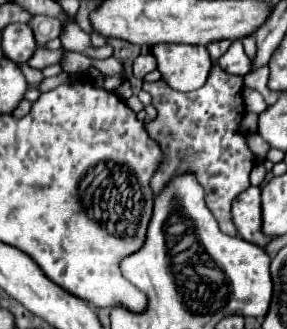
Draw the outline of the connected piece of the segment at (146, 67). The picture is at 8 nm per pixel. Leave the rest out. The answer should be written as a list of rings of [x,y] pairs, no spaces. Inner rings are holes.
[[[140,54],[136,60],[134,60],[134,76],[142,78],[144,74],[156,70],[156,58],[152,54]]]

